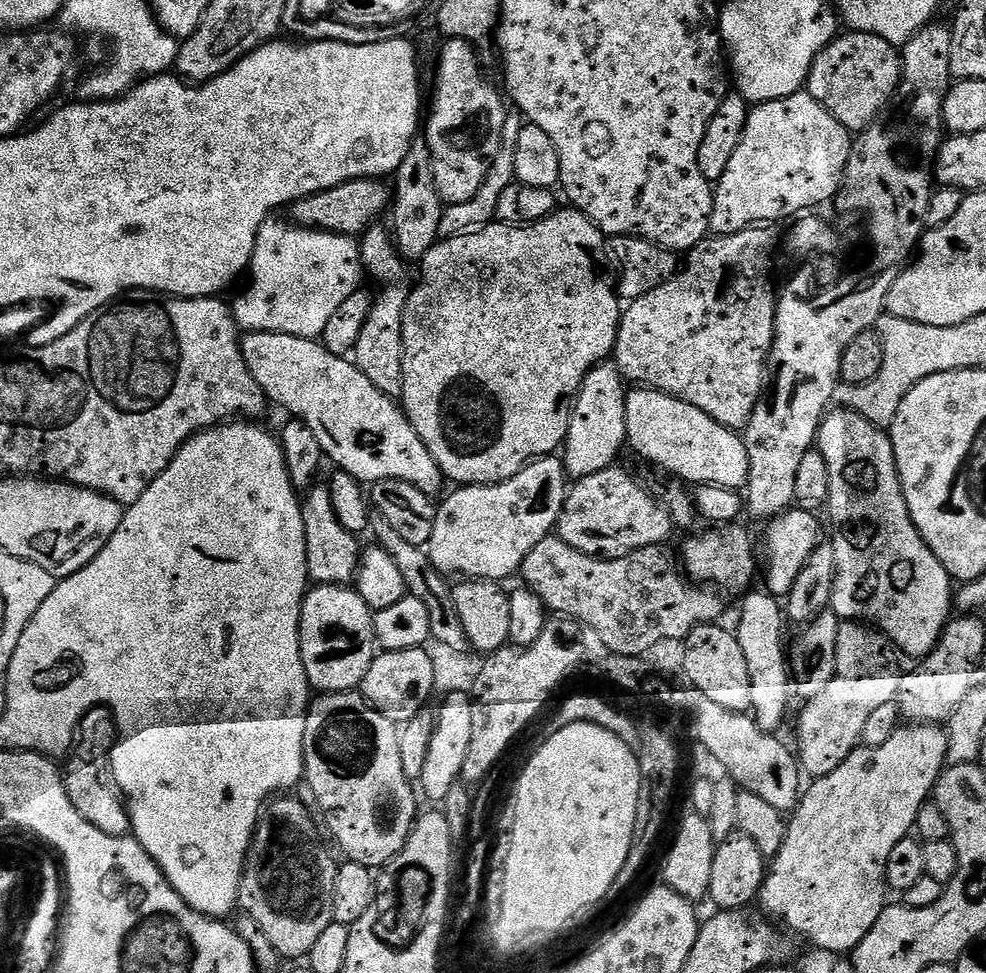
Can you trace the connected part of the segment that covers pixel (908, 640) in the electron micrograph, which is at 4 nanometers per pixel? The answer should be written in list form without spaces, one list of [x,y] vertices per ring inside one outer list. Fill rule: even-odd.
[[[832,410],[825,415],[815,442],[826,462],[826,470],[830,470],[830,498],[826,513],[832,519],[830,542],[836,559],[831,611],[841,621],[863,622],[883,632],[901,653],[904,651],[915,658],[929,656],[953,615],[954,581],[942,562],[938,562],[936,555],[928,549],[910,518],[904,492],[900,489],[900,476],[896,473],[896,455],[889,433],[857,412],[839,411]]]

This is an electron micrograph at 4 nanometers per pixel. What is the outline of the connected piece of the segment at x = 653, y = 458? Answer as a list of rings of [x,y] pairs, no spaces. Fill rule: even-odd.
[[[636,386],[628,392],[626,402],[626,434],[628,435],[627,447],[633,448],[644,460],[665,468],[672,476],[677,476],[677,481],[687,482],[689,485],[717,484],[727,488],[743,489],[748,482],[748,455],[743,439],[733,429],[722,426],[710,418],[698,406],[690,406],[665,392],[657,392],[654,388]]]

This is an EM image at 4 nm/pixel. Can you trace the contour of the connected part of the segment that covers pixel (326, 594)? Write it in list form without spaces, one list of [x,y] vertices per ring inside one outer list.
[[[343,584],[309,587],[300,611],[300,649],[306,678],[317,693],[359,689],[360,683],[366,678],[366,670],[370,670],[378,654],[378,645],[374,613],[357,594],[355,587]]]

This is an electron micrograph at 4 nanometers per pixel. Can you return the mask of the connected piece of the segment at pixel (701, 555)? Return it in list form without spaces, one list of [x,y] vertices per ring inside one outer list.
[[[737,522],[735,524],[729,524],[727,526],[721,527],[719,530],[708,530],[712,532],[697,531],[695,534],[692,534],[692,535],[697,534],[697,536],[690,537],[689,540],[685,542],[684,549],[682,550],[679,549],[678,552],[679,559],[682,561],[683,571],[686,573],[687,579],[689,581],[695,582],[697,585],[700,586],[715,586],[717,589],[720,590],[725,590],[724,588],[729,588],[730,591],[737,592],[737,594],[743,594],[753,587],[752,579],[754,579],[756,576],[756,548],[754,545],[752,545],[751,534],[748,533],[747,530],[744,529],[742,525],[743,523]]]

